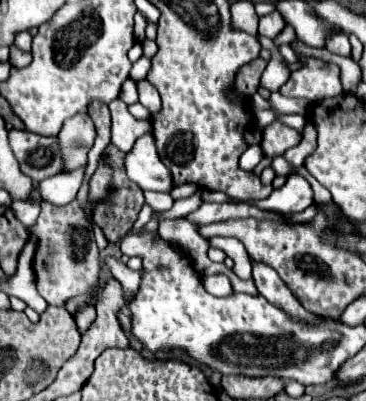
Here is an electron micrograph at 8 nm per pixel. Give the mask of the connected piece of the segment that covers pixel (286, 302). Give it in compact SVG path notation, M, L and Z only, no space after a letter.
M250 259L250 263L252 263L252 279L254 279L260 295L264 295L268 301L274 301L274 305L282 305L282 309L286 309L286 313L290 313L292 317L298 317L306 323L318 321L318 315L308 313L296 301L296 297L290 293L286 283L280 281L280 277L274 269L270 269L266 263L260 263L260 261Z

